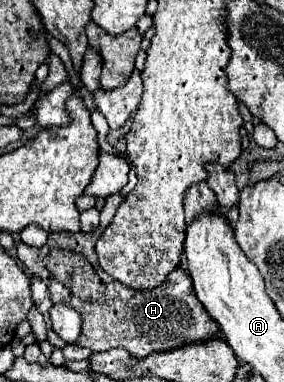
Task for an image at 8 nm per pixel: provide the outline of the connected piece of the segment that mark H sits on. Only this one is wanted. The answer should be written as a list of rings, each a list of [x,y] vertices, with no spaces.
[[[114,194],[106,198],[106,206],[100,212],[100,226],[92,234],[70,234],[70,232],[50,232],[48,242],[42,248],[32,248],[18,244],[20,262],[40,278],[48,290],[54,304],[66,302],[82,316],[82,332],[76,340],[78,346],[86,346],[92,352],[106,352],[110,348],[124,348],[134,358],[146,358],[152,352],[180,348],[192,342],[204,342],[208,338],[220,336],[218,324],[208,316],[204,306],[198,302],[190,276],[176,268],[160,288],[154,290],[132,290],[118,280],[110,278],[98,264],[94,244],[112,222],[116,208],[122,204],[124,196]]]

